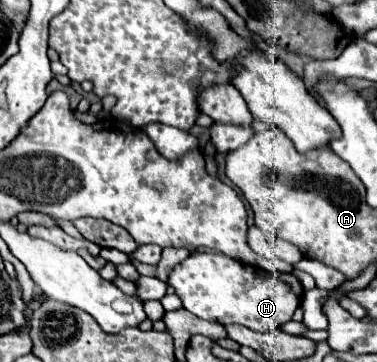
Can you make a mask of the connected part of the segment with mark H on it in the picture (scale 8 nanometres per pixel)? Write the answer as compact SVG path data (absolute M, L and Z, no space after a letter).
M220 253L190 255L172 269L168 283L176 289L184 309L196 317L220 325L244 325L260 333L276 331L288 323L304 293L300 281L292 273L284 273L284 281L280 281L274 273L244 265Z

